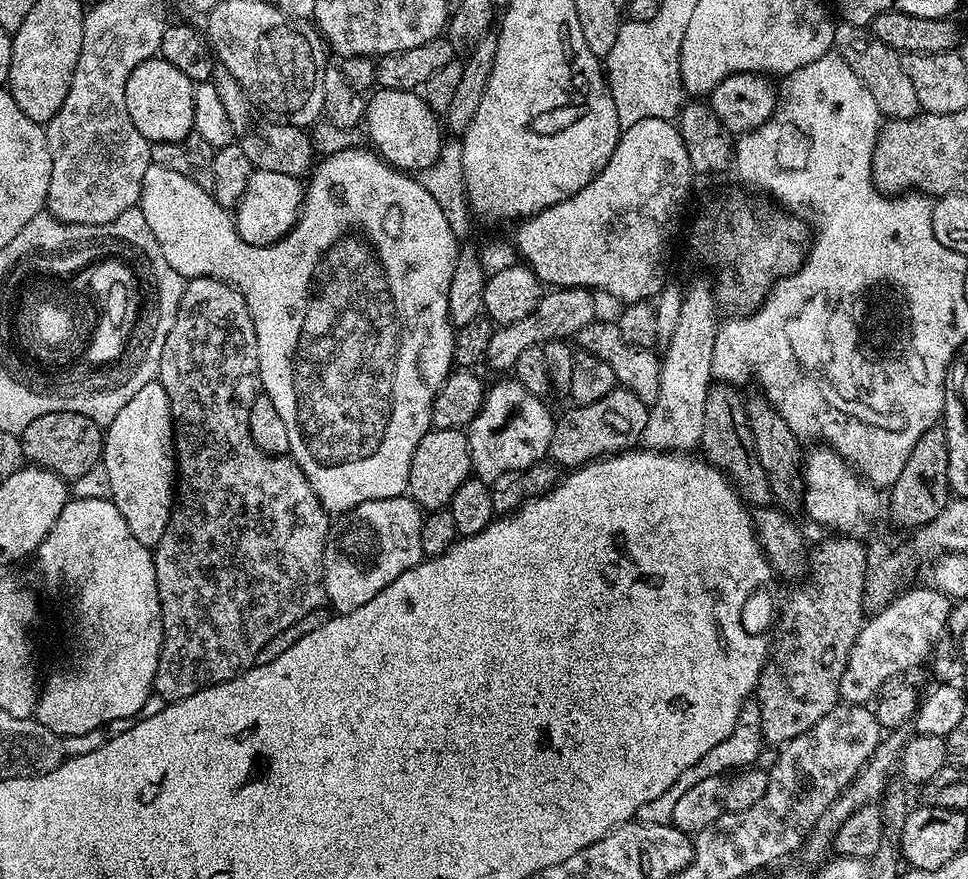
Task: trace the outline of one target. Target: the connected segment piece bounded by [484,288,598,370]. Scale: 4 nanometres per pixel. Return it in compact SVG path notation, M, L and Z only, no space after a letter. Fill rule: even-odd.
M556 288L543 293L538 306L522 322L505 324L497 327L490 338L490 346L486 350L484 360L492 368L515 369L518 358L525 350L539 348L552 340L574 338L582 330L582 326L591 324L597 319L597 297L587 288Z

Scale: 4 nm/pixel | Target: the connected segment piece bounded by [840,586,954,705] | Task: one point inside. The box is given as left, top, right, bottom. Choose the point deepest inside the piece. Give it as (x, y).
(901, 636)

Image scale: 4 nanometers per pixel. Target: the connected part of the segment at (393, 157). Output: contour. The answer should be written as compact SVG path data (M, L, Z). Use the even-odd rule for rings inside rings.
M377 87L367 97L362 124L365 129L368 127L368 136L373 144L371 147L381 160L402 172L419 174L440 156L442 124L436 120L439 120L437 113L430 110L419 91L407 92Z

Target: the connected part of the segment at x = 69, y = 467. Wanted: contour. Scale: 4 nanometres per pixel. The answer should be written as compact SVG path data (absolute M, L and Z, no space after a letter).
M50 413L34 418L26 430L18 433L25 461L37 468L58 474L65 482L81 478L95 464L101 463L104 454L105 429L80 413Z

